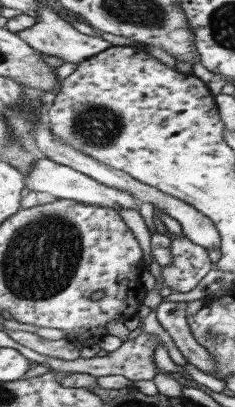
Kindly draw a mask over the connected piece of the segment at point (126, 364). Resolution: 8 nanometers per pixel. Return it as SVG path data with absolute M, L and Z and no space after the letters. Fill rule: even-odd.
M140 333L132 340L124 340L114 351L108 352L104 356L93 356L91 358L76 358L74 361L64 361L63 359L50 359L45 355L36 355L36 364L48 365L52 370L58 372L70 371L73 373L86 373L94 377L104 377L109 375L121 375L126 379L133 381L142 381L142 379L152 379L158 370L154 365L153 353L154 345L160 341L155 335Z

